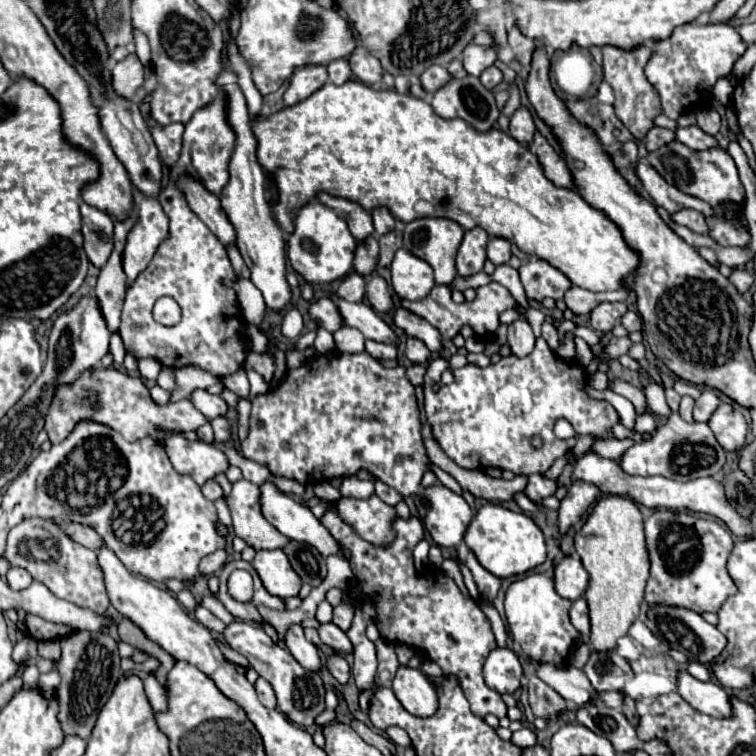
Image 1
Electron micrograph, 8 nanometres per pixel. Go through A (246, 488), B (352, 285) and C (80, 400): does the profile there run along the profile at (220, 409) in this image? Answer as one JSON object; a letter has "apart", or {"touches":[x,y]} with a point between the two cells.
{"A":"apart","B":"apart","C":{"touches":[199,410]}}

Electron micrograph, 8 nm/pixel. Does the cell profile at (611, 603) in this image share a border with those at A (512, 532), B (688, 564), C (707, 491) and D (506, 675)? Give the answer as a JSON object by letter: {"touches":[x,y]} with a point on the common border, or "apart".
{"A":"apart","B":{"touches":[648,557]},"C":{"touches":[624,497]},"D":"apart"}

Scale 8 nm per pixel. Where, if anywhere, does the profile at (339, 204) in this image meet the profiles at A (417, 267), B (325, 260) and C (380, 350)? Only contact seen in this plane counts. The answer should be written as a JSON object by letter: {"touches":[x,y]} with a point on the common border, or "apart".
{"A":"apart","B":{"touches":[340,217]},"C":"apart"}

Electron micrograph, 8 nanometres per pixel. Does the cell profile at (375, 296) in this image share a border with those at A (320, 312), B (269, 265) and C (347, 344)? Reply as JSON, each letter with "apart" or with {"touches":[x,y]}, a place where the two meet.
{"A":"apart","B":"apart","C":"apart"}

